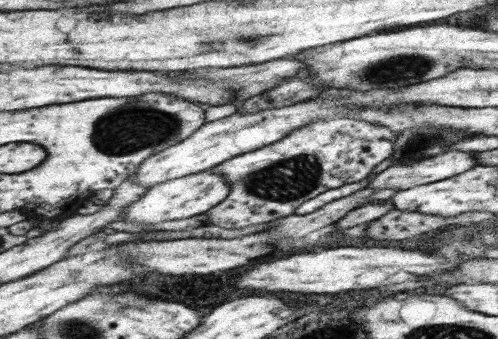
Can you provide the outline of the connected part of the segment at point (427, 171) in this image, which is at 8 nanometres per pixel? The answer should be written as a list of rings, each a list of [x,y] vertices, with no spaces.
[[[453,150],[445,155],[441,154],[440,156],[421,160],[413,166],[391,165],[374,178],[371,178],[366,186],[377,190],[383,190],[383,188],[407,190],[457,176],[477,166],[478,158],[476,158],[475,152]]]

